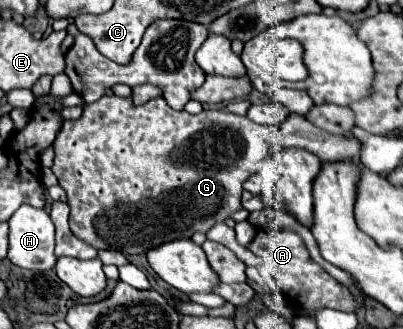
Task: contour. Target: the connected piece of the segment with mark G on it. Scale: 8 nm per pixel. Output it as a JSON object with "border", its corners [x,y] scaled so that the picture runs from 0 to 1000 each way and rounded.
{"border":[[[261,286],[251,304],[206,322],[206,347],[191,365],[161,365],[141,426],[132,432],[136,450],[136,486],[132,486],[132,529],[146,547],[146,565],[166,584],[166,614],[176,632],[176,657],[171,657],[171,687],[176,705],[206,729],[211,742],[231,748],[231,754],[256,754],[256,760],[295,760],[305,772],[360,772],[375,754],[390,754],[409,736],[429,736],[429,729],[449,729],[449,723],[474,723],[484,705],[514,705],[529,681],[538,675],[558,675],[578,644],[598,638],[598,559],[633,523],[638,492],[648,492],[653,480],[663,480],[682,450],[702,450],[702,444],[737,444],[737,450],[757,450],[767,462],[777,462],[782,474],[797,480],[797,492],[831,492],[831,486],[851,486],[851,480],[891,480],[891,426],[876,413],[831,413],[831,407],[811,407],[792,389],[782,389],[757,353],[722,340],[712,353],[712,365],[692,383],[648,383],[633,377],[628,365],[618,365],[613,353],[588,353],[588,347],[568,347],[558,334],[504,334],[499,347],[469,347],[459,334],[429,334],[414,304],[404,292],[390,292],[360,316],[335,322],[330,292],[290,292],[290,286]]]}

